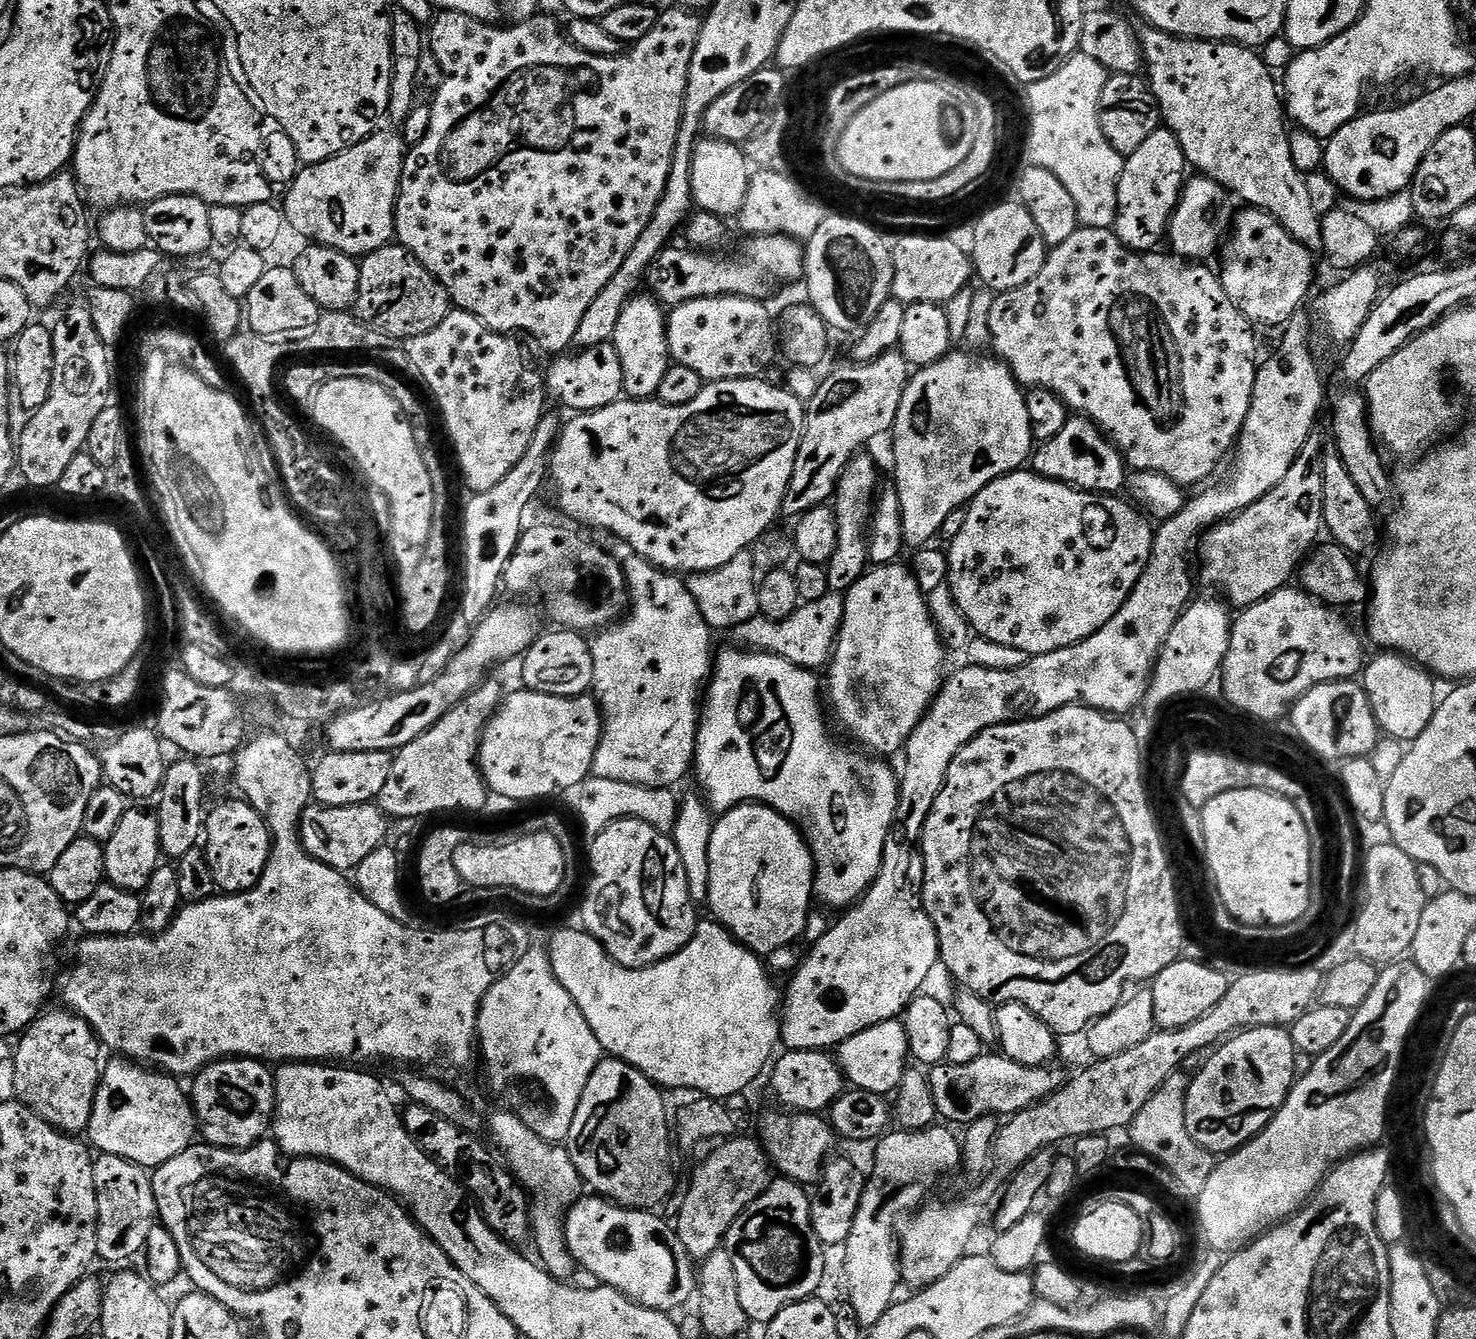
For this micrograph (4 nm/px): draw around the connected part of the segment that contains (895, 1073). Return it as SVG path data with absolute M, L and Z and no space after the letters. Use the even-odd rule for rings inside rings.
M903 1019L878 1022L878 1026L870 1026L846 1038L836 1045L834 1055L840 1063L840 1071L844 1073L845 1081L852 1088L861 1088L870 1094L878 1094L882 1097L895 1093L910 1067Z

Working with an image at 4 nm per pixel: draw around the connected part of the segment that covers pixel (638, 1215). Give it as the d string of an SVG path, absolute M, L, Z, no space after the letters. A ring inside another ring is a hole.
M584 1194L568 1209L564 1217L564 1230L569 1252L581 1269L593 1276L593 1281L603 1287L618 1290L627 1300L641 1304L643 1308L653 1308L659 1312L671 1313L672 1308L680 1308L688 1299L693 1299L697 1291L697 1269L688 1251L678 1238L675 1227L668 1224L656 1212L643 1208L624 1207L597 1194Z

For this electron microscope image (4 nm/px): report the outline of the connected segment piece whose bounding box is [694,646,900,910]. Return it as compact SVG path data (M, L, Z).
M731 646L724 653L717 655L714 667L710 673L710 683L706 688L706 695L702 700L702 715L700 726L696 730L696 758L694 761L694 776L700 783L699 791L713 813L723 814L740 804L749 802L764 804L766 807L778 811L783 816L795 818L799 827L806 833L806 839L812 850L813 862L815 864L815 899L832 908L847 909L855 905L856 901L867 892L868 887L874 882L874 878L880 872L882 866L882 854L886 834L890 834L890 826L894 822L894 810L898 810L898 794L900 793L900 782L897 769L892 769L887 764L887 759L876 754L869 754L855 747L847 748L844 744L835 744L832 736L828 733L828 724L824 721L824 708L820 705L822 700L822 680L815 671L810 668L800 668L794 662L790 662L781 656L771 656L769 652L757 652L755 650L741 650L739 647Z

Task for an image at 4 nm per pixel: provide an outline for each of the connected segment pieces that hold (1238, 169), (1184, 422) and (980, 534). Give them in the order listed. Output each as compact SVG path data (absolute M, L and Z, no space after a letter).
M1151 26L1145 27L1145 32L1139 33L1140 49L1144 51L1144 68L1146 69L1146 79L1152 88L1154 98L1158 98L1160 107L1160 118L1163 127L1170 129L1174 138L1178 138L1178 144L1182 146L1182 154L1189 165L1192 164L1201 176L1207 176L1210 180L1217 180L1222 187L1227 188L1233 197L1241 196L1245 205L1259 208L1262 212L1269 212L1271 216L1278 220L1282 227L1294 237L1302 246L1306 246L1314 254L1323 253L1322 244L1322 222L1320 221L1321 209L1316 209L1316 204L1312 201L1312 192L1308 189L1305 173L1294 166L1294 158L1290 158L1290 135L1289 125L1286 123L1286 109L1282 103L1282 92L1278 87L1277 77L1272 69L1264 64L1264 57L1259 51L1245 48L1242 44L1231 42L1217 42L1214 40L1185 40L1183 36L1172 36L1169 32L1163 32Z
M1079 227L1066 242L1055 245L1049 251L1046 262L1026 286L1018 286L995 297L990 311L990 331L993 335L991 351L1007 364L1012 376L1025 389L1045 388L1062 398L1073 413L1088 417L1117 448L1129 469L1156 471L1172 479L1175 484L1203 485L1208 475L1224 460L1228 451L1240 439L1240 431L1250 410L1250 398L1254 394L1254 378L1258 367L1256 360L1256 336L1251 320L1230 302L1230 294L1222 286L1219 275L1200 262L1185 262L1175 254L1163 256L1163 251L1134 252L1116 236L1112 228Z
M1017 470L1007 472L1005 476L998 477L990 482L979 494L967 505L966 523L954 538L947 545L948 554L948 582L947 591L952 591L952 600L956 608L968 619L968 624L973 628L977 637L983 637L992 643L1000 643L1002 646L1014 647L1015 650L1024 651L1029 658L1050 654L1054 650L1062 650L1066 646L1074 646L1086 638L1090 638L1130 598L1134 586L1138 586L1138 578L1146 570L1146 566L1152 557L1152 537L1154 535L1154 524L1144 512L1127 499L1116 494L1097 494L1084 492L1081 488L1071 488L1069 484L1063 484L1057 480L1047 480L1045 476L1038 476L1031 470Z

